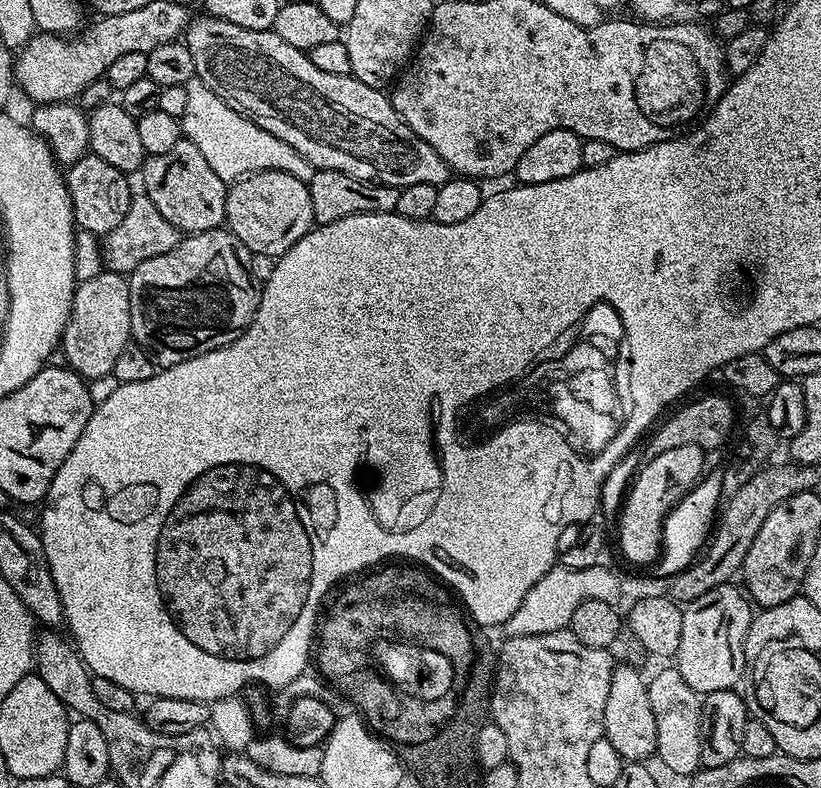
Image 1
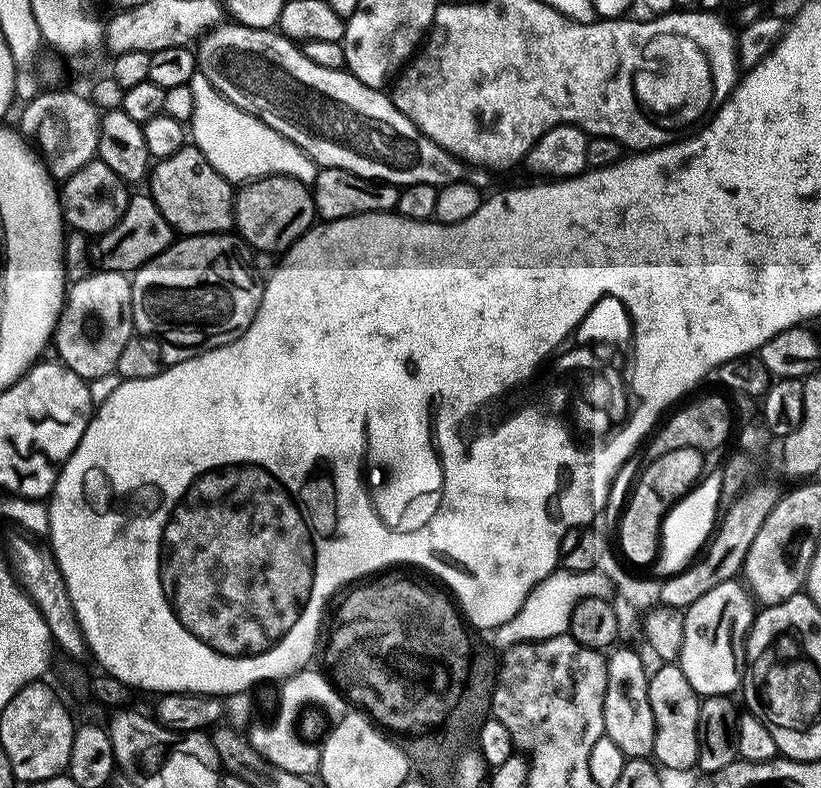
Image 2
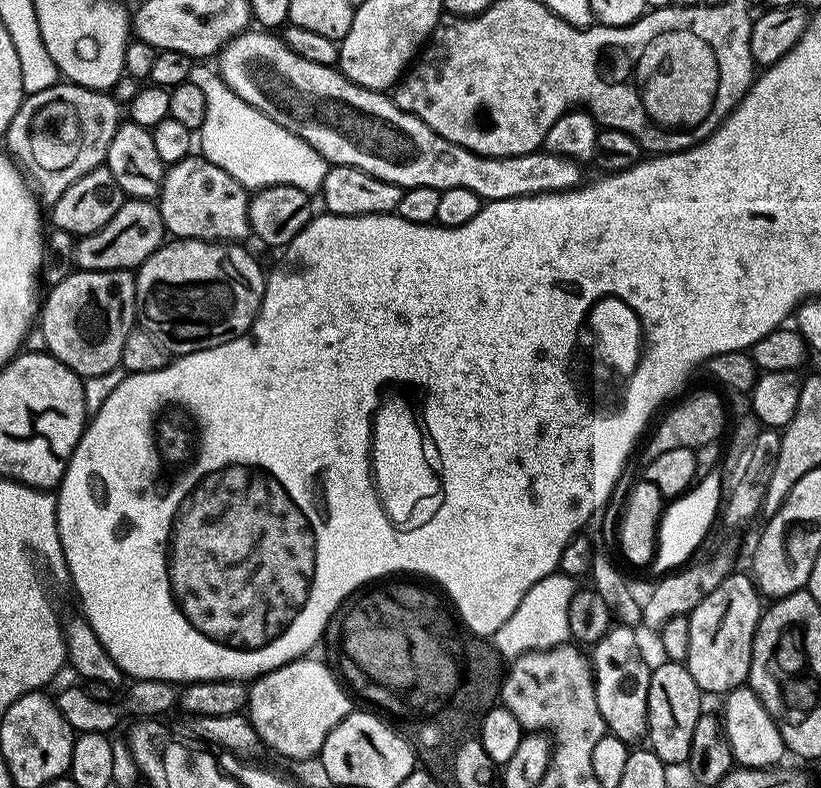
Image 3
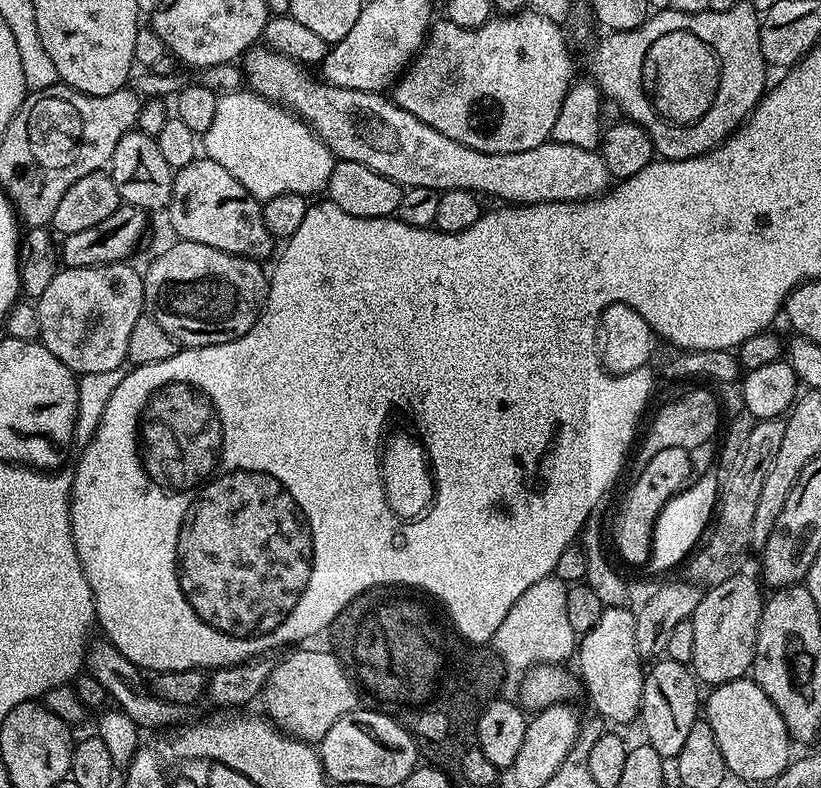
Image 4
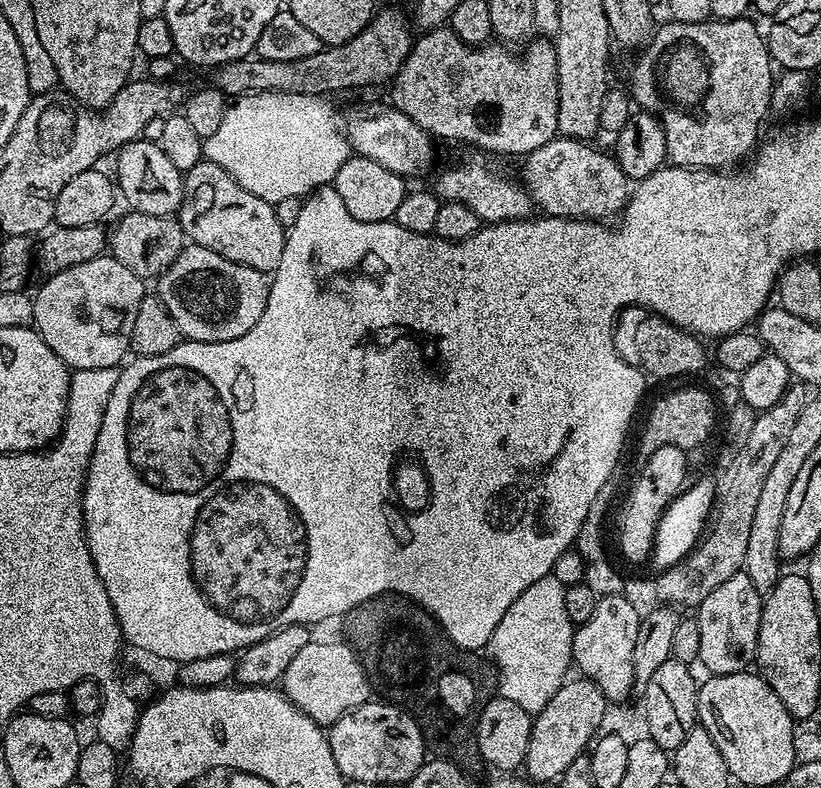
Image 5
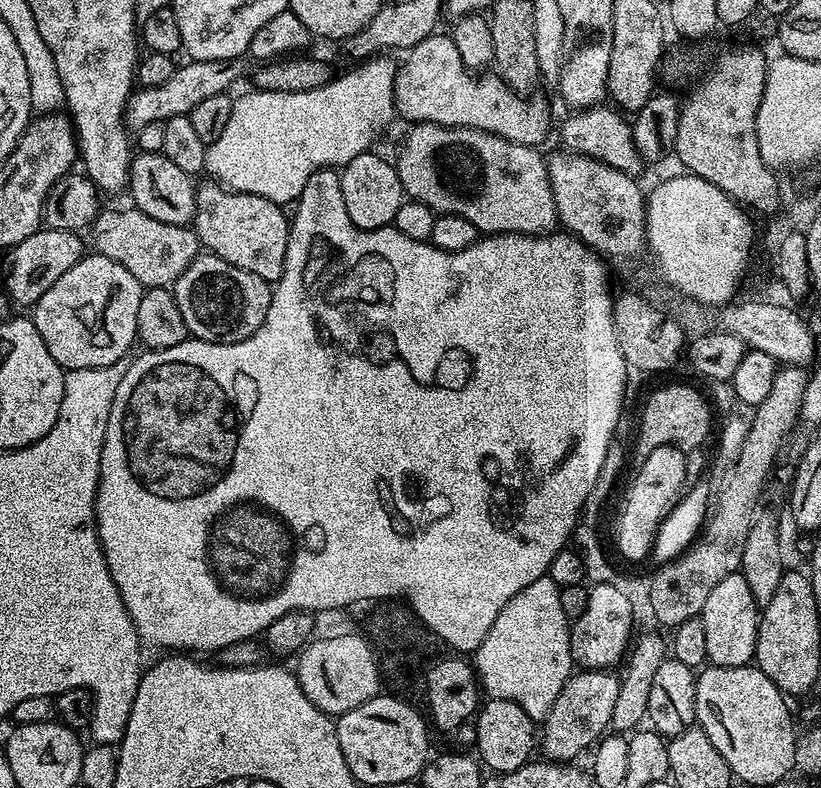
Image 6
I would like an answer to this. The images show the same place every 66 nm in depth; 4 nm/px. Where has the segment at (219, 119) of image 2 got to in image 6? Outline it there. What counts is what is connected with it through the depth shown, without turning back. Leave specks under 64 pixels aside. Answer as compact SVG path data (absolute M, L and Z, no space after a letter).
M380 54L352 66L349 72L332 78L317 89L300 93L278 93L251 90L245 96L236 96L232 101L228 125L222 130L218 142L208 145L204 172L215 183L222 184L233 192L245 192L273 200L275 204L288 206L299 197L310 174L320 168L336 168L350 162L358 154L373 147L372 139L394 117L392 87L398 67L391 55Z

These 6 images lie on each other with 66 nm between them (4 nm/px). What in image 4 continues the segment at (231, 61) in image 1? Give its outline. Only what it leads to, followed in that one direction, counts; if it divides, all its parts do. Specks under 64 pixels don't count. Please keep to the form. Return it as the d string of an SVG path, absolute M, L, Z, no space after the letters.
M253 46L244 53L242 69L247 87L251 91L271 104L290 106L291 111L324 141L327 148L332 151L333 157L350 162L362 162L362 166L370 166L370 170L390 178L405 189L435 188L441 193L457 188L483 194L485 197L497 196L500 199L497 201L507 202L512 206L523 206L571 204L590 200L601 195L610 184L606 162L596 150L582 150L578 146L549 142L534 146L534 150L522 150L510 154L479 152L470 146L462 146L462 142L454 142L446 138L446 134L438 134L438 130L426 126L426 122L414 118L414 114L399 108L387 95L343 89L342 86L318 82L316 76L314 78L308 73L311 71L307 67L298 65L290 58L263 46Z

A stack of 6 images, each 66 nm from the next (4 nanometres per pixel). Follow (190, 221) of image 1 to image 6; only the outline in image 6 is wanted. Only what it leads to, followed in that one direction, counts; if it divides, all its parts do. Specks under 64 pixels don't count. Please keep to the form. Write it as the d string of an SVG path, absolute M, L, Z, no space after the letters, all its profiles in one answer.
M207 182L200 184L196 190L196 215L193 216L191 227L201 245L211 255L230 262L230 266L238 266L238 270L246 270L250 274L258 274L258 278L275 282L280 279L284 263L286 262L286 242L288 241L289 217L284 217L285 209L275 204L273 200L267 200L254 194L245 192L233 192L232 189L222 184Z

